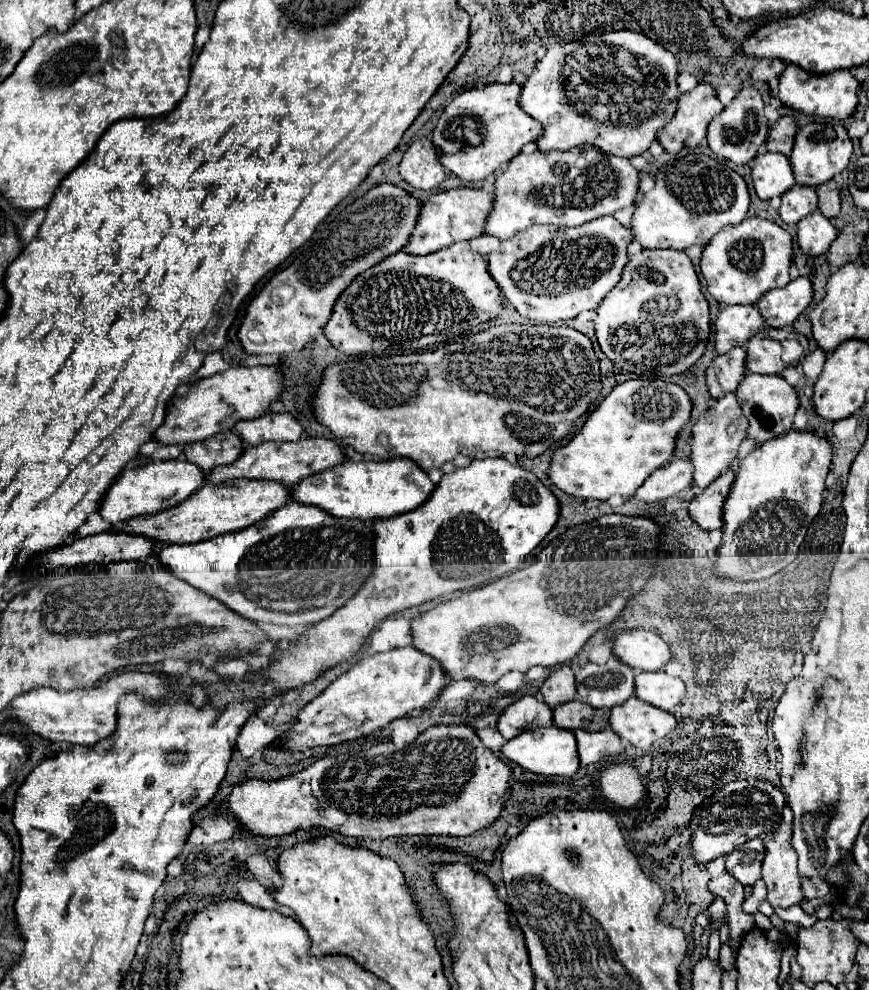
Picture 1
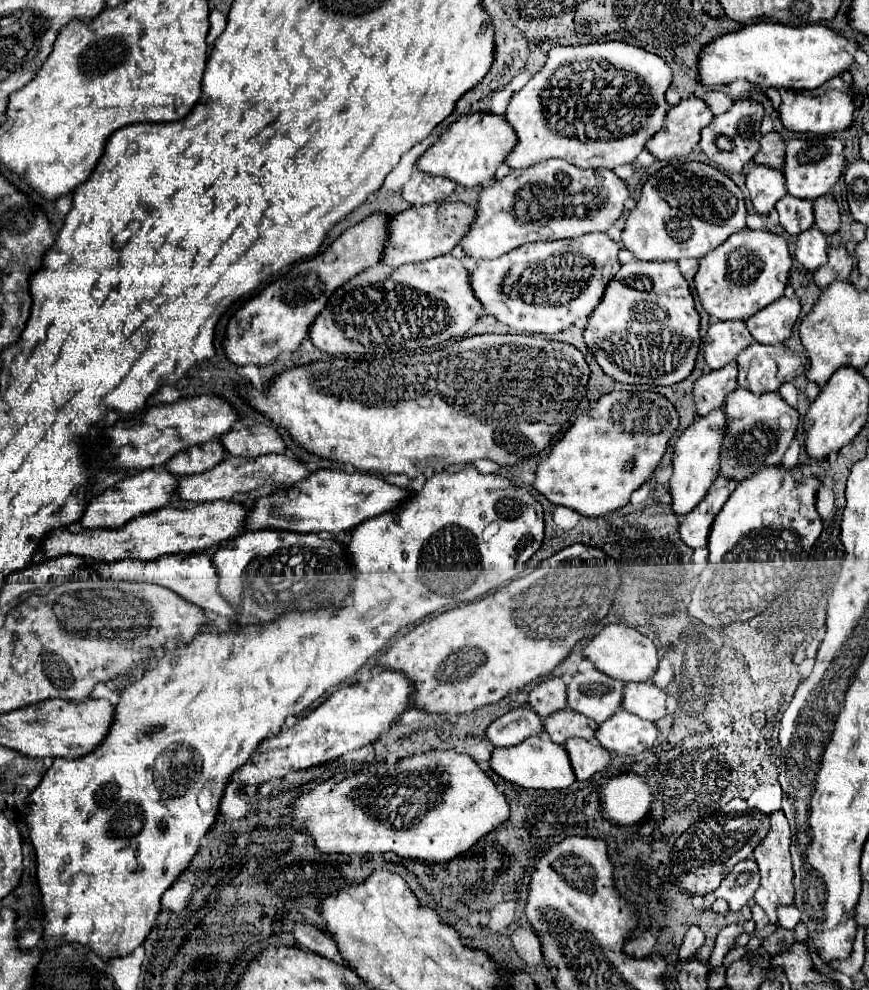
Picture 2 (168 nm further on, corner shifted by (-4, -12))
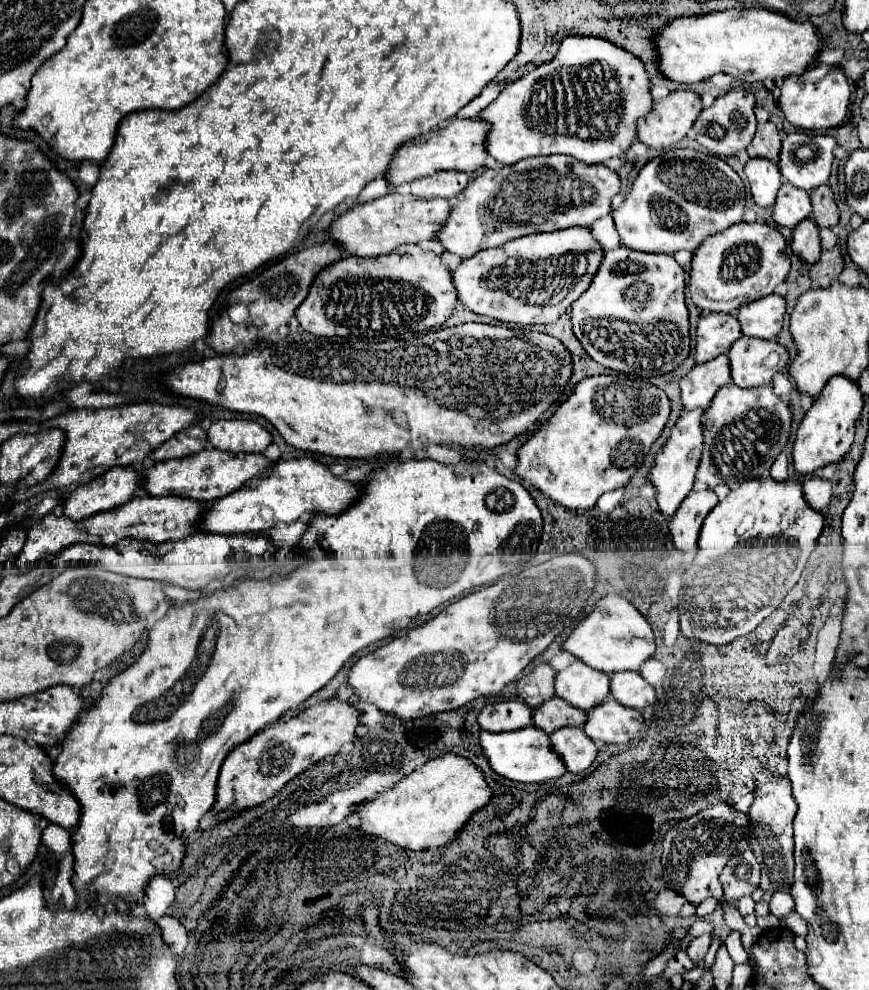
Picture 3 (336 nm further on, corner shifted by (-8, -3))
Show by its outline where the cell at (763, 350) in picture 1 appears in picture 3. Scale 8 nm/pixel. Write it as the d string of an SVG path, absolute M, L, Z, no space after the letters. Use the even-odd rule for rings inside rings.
M740 337L734 341L730 347L730 369L732 369L732 379L738 387L742 389L752 389L752 387L762 387L770 385L772 375L776 369L770 369L764 365L764 359L768 353L772 353L774 341L762 341L754 337Z

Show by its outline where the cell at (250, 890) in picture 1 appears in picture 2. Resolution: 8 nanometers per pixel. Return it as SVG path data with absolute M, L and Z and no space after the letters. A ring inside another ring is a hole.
M294 922L292 924L292 936L296 940L296 944L300 944L304 950L322 954L324 958L330 958L342 966L346 966L346 962L340 958L338 948L334 944L332 938L324 936L322 932L318 932L312 924L304 924L304 922Z

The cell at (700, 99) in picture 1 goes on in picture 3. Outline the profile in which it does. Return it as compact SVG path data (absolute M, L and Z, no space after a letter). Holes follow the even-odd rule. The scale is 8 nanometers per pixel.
M672 91L668 97L660 99L660 101L654 101L654 107L650 109L650 113L644 115L642 119L638 119L636 135L650 149L672 147L686 137L686 133L694 125L696 117L700 115L700 111L702 111L702 103L700 103L700 97L696 93L692 93L692 91Z

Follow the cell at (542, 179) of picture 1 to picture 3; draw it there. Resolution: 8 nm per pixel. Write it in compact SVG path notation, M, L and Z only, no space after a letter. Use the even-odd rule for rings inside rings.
M550 155L550 157L530 157L522 159L514 165L502 169L488 169L478 175L468 187L462 191L464 199L458 199L446 219L446 223L438 229L436 241L450 253L456 253L462 259L472 257L476 251L500 247L506 241L516 237L524 237L530 233L548 233L568 227L590 227L596 219L610 215L610 199L620 191L620 179L614 171L604 165L586 165L574 157L566 155Z

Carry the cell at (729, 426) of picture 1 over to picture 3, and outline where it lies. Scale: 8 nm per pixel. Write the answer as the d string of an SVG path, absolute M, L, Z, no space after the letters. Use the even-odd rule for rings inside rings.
M702 409L682 411L680 419L672 427L672 433L670 433L666 445L656 455L656 461L654 461L654 465L652 465L652 469L648 473L648 481L656 489L658 511L662 515L666 515L668 519L674 515L674 511L680 507L680 503L684 501L684 497L690 493L690 489L694 485L694 475L696 475L700 453L702 453L702 447L704 447L704 441L702 441L702 425L700 425L702 413L704 413Z

